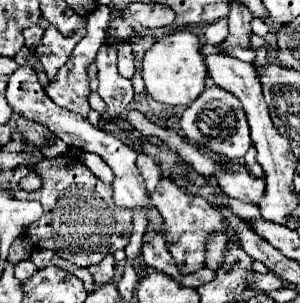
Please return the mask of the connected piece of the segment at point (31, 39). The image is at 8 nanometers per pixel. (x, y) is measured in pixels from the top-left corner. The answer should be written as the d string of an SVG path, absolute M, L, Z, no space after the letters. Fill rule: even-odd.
M33 25L33 27L25 29L25 33L23 33L23 35L25 35L25 45L27 45L29 49L35 49L35 47L41 43L43 33L45 33L45 29L39 27L39 25Z

